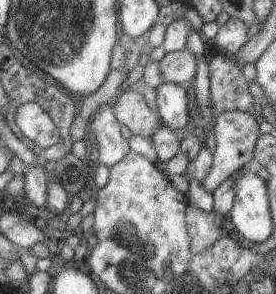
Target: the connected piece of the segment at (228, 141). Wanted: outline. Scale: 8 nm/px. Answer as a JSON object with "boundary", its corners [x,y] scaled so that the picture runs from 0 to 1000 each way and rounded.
{"boundary":[[[859,374],[801,381],[783,388],[775,422],[779,510],[768,514],[772,554],[764,571],[757,571],[757,585],[728,616],[739,646],[761,660],[815,605],[826,605],[848,582],[873,575],[880,558],[909,551],[928,473],[942,463],[935,449],[942,422],[902,381]]]}

